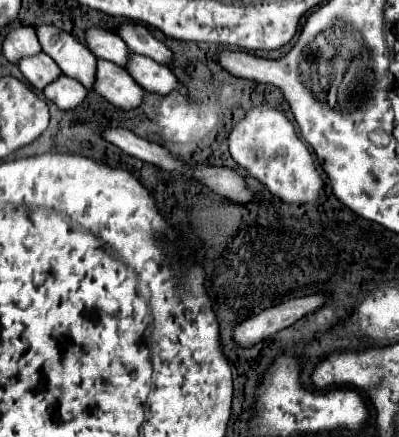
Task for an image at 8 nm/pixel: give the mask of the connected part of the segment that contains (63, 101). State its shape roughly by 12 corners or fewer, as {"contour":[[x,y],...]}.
{"contour":[[61,75],[43,93],[61,111],[79,107],[87,89]]}

